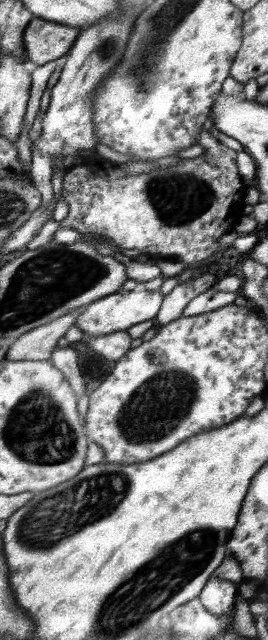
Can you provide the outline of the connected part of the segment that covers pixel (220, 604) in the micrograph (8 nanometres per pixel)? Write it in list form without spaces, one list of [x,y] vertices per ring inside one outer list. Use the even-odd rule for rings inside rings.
[[[216,576],[208,579],[198,599],[206,610],[216,615],[230,614],[235,608],[237,592],[234,582]]]

